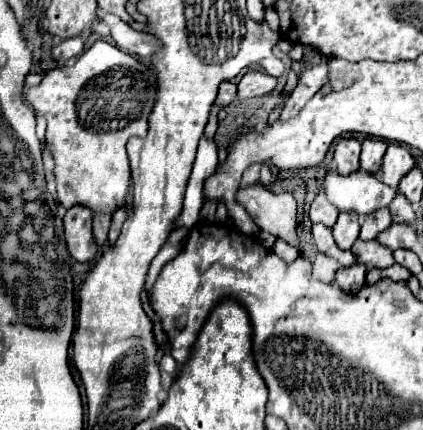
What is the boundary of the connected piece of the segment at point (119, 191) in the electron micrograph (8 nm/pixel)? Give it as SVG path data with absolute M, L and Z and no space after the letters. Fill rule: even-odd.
M96 41L88 51L84 51L78 59L76 59L76 63L72 65L72 67L58 67L58 69L52 69L52 71L48 71L44 77L42 77L42 81L36 85L36 87L30 87L30 89L26 89L24 91L24 99L30 103L30 107L36 111L36 113L40 113L44 119L46 119L46 123L48 123L48 127L46 127L46 143L50 145L50 153L52 153L52 159L54 159L54 163L56 163L56 167L54 167L54 175L56 175L56 193L58 193L58 203L64 207L64 209L70 209L72 205L84 205L84 207L88 207L90 211L94 211L94 213L114 213L122 203L124 203L124 197L126 197L126 193L128 193L128 185L130 185L130 165L128 165L128 155L126 155L126 141L130 139L130 137L144 137L146 135L146 131L148 131L148 113L152 111L152 105L154 105L154 97L156 97L156 77L154 77L154 73L148 69L148 67L144 67L138 59L134 59L132 55L128 55L128 53L124 53L124 51L120 51L118 47L114 47L114 45L110 45L110 43L106 43L106 41Z

